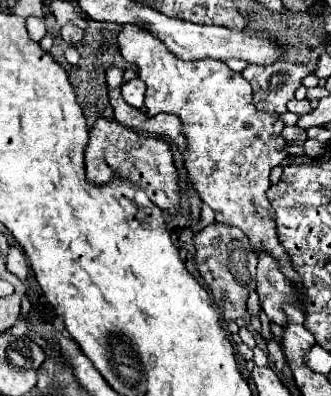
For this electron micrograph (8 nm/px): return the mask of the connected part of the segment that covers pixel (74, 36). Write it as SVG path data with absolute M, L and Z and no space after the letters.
M65 24L65 26L61 28L61 38L63 38L67 44L75 46L75 44L79 44L79 42L83 40L83 30L77 28L75 24Z

